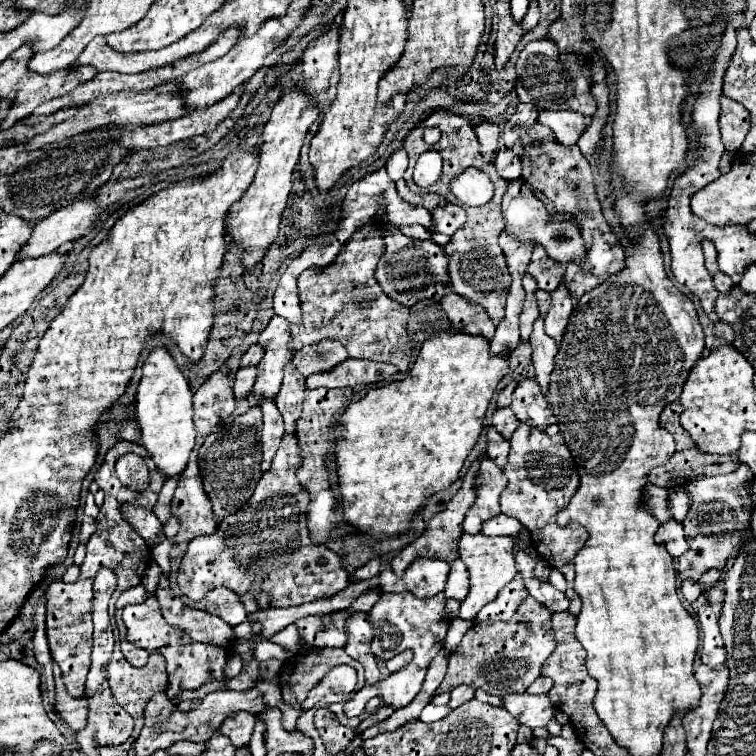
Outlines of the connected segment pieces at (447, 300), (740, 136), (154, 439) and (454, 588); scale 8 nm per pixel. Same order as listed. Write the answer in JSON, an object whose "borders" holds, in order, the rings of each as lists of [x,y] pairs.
{"borders":[[[[449,287],[445,291],[447,293],[441,297],[439,303],[447,313],[449,321],[457,329],[465,329],[471,335],[483,335],[485,339],[491,341],[495,333],[495,325],[493,321],[489,321],[485,309],[481,309],[481,305],[473,305],[471,301],[465,301],[465,297],[453,293]]],[[[721,97],[721,115],[719,115],[719,125],[721,125],[721,137],[723,145],[729,153],[739,151],[741,143],[747,137],[749,131],[749,111],[741,107],[737,101],[729,97]]],[[[155,345],[143,363],[143,377],[137,387],[137,421],[141,427],[141,443],[147,449],[149,457],[155,461],[157,469],[165,477],[177,477],[195,445],[193,429],[193,393],[187,377],[177,367],[177,361],[171,357],[169,349]]],[[[457,557],[451,561],[451,571],[447,577],[447,585],[445,585],[445,595],[463,601],[467,597],[469,591],[469,573],[465,569],[465,563]]]]}

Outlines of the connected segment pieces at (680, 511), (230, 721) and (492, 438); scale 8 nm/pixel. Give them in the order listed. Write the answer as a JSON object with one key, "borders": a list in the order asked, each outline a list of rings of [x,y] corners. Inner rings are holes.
{"borders":[[[[675,487],[669,491],[669,503],[671,503],[673,519],[683,521],[687,517],[687,511],[689,511],[689,495],[683,489]]],[[[239,711],[227,717],[221,725],[221,733],[231,739],[235,747],[247,747],[255,725],[255,717],[247,711]]],[[[493,427],[487,431],[487,455],[497,463],[497,465],[505,465],[507,455],[509,455],[509,441],[503,439]]]]}

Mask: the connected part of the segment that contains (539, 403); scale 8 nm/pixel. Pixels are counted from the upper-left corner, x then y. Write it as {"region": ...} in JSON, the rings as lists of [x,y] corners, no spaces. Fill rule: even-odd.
{"region":[[[525,377],[513,391],[511,409],[521,423],[545,429],[547,427],[547,399],[533,377]]]}

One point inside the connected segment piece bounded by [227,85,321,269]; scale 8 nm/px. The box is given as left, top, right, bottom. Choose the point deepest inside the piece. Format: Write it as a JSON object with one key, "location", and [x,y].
{"location":[254,221]}

